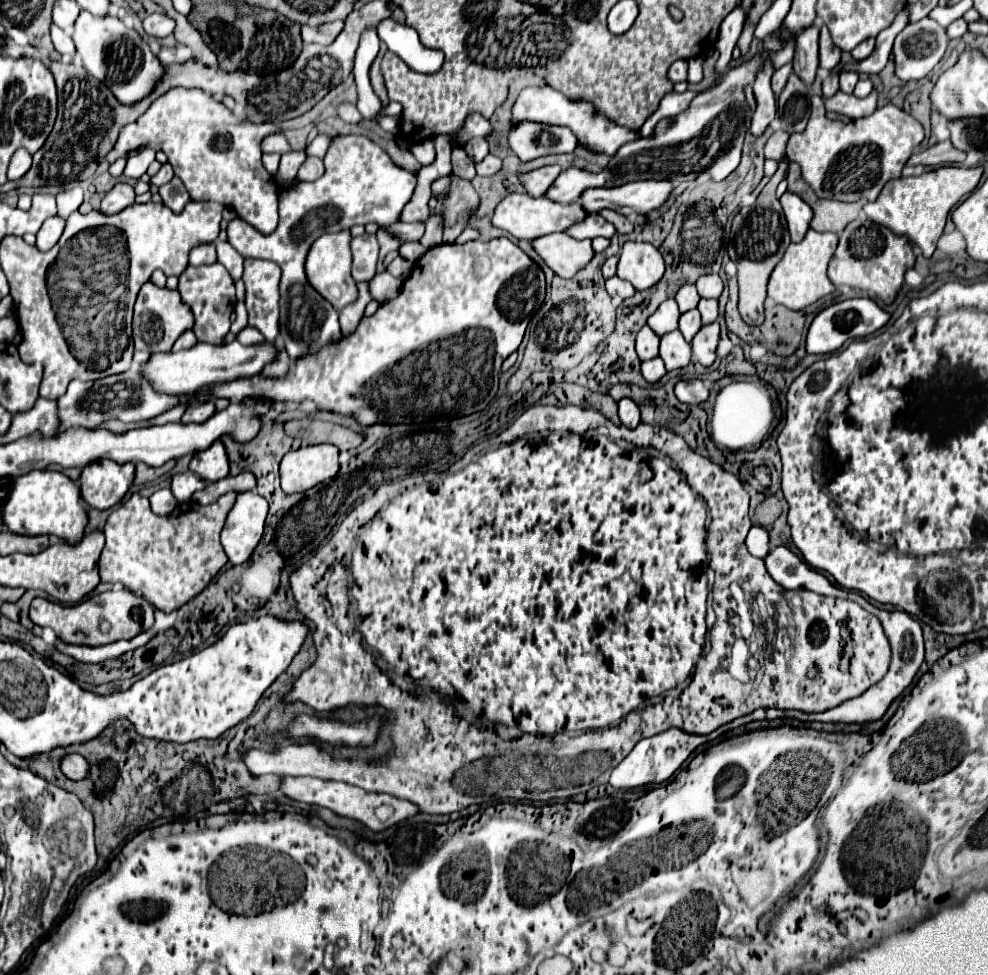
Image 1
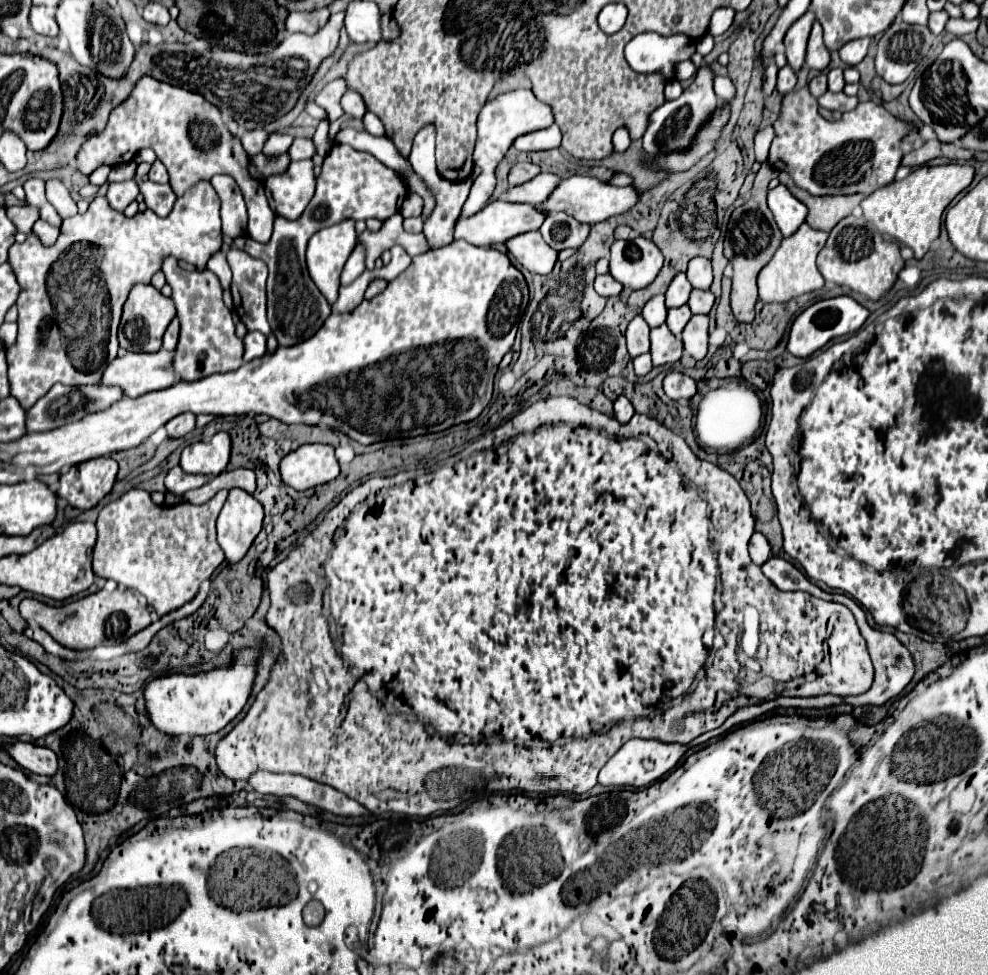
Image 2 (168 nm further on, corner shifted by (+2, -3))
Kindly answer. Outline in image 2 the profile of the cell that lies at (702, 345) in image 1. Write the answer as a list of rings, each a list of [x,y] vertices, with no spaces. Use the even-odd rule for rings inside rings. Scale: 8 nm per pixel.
[[[695,314],[683,328],[683,350],[691,354],[695,360],[703,360],[707,354],[707,338],[709,338],[709,316],[705,314]]]

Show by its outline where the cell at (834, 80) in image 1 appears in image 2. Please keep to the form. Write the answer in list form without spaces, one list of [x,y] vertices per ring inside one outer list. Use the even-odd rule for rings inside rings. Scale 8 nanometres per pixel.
[[[817,74],[815,78],[809,80],[809,92],[819,98],[823,92],[827,90],[827,84],[825,84],[825,74]]]

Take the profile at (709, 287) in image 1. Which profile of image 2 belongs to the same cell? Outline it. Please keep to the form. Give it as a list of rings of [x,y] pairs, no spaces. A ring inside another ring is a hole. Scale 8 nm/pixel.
[[[693,258],[689,262],[689,268],[687,268],[687,280],[691,282],[693,288],[705,288],[709,290],[711,282],[713,282],[713,274],[711,274],[711,260],[709,258]]]

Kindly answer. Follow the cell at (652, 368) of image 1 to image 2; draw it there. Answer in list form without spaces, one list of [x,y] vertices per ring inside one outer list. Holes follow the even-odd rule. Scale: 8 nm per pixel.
[[[641,354],[641,356],[633,358],[633,366],[635,366],[635,374],[637,374],[637,376],[645,376],[645,374],[651,372],[651,368],[653,368],[651,356],[649,356],[649,354]]]

